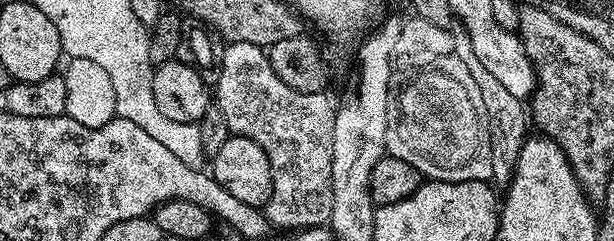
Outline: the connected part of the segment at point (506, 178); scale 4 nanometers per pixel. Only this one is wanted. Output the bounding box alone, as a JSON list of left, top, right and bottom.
[451,28,530,186]

